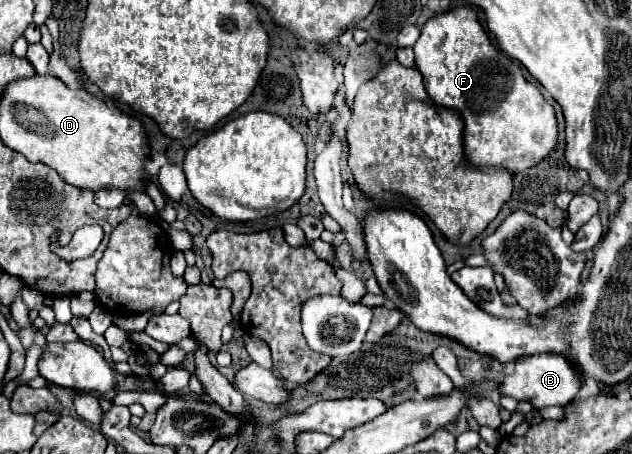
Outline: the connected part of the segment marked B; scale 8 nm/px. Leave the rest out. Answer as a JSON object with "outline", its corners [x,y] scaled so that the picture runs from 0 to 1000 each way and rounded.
{"outline":[[[843,782],[818,795],[815,804],[802,804],[796,835],[790,839],[790,870],[812,874],[818,883],[837,883],[843,901],[859,901],[869,892],[897,892],[919,861],[919,835],[907,804],[891,782]]]}

